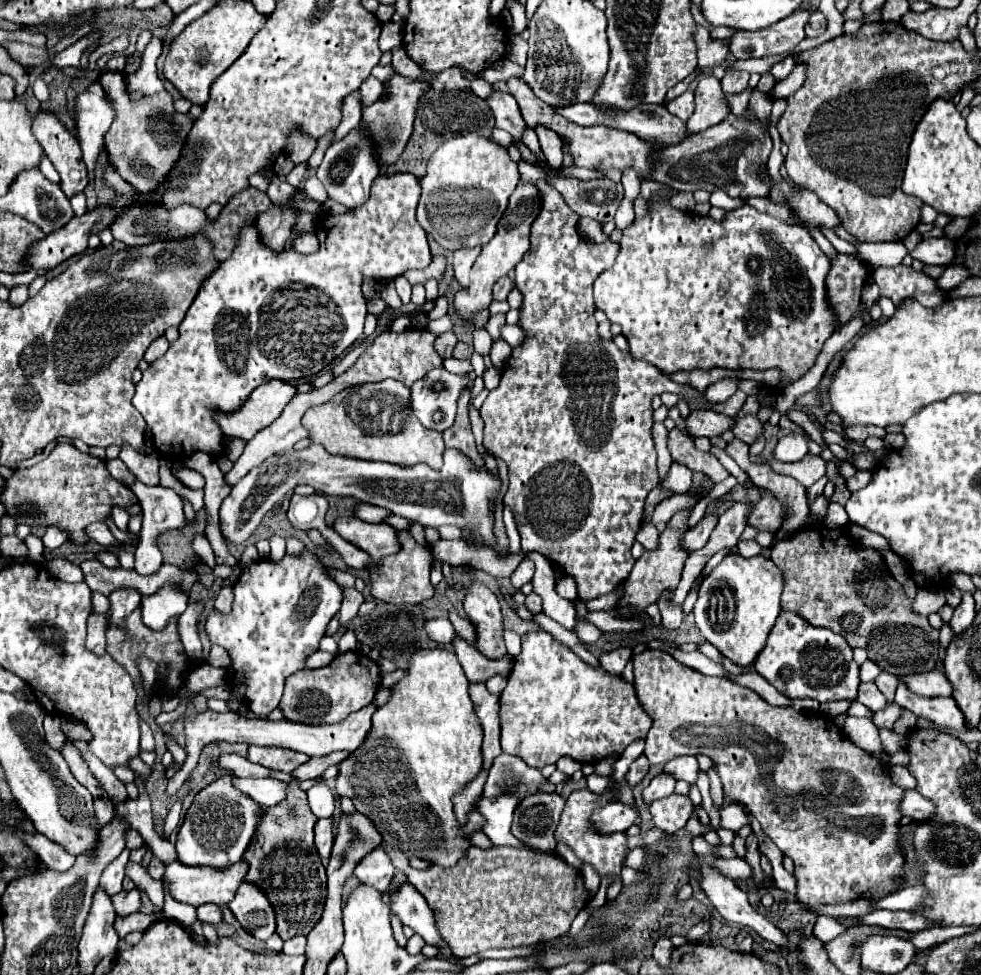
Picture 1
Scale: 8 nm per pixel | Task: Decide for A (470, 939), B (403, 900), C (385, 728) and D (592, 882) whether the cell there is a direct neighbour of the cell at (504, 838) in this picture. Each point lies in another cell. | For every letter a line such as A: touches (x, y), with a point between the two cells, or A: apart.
A: touches (509, 846)
B: apart
C: touches (482, 818)
D: apart

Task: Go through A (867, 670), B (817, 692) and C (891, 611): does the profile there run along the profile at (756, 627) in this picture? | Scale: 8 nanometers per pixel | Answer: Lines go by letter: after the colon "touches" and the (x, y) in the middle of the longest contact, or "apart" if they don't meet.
A: apart
B: touches (767, 638)
C: touches (783, 580)

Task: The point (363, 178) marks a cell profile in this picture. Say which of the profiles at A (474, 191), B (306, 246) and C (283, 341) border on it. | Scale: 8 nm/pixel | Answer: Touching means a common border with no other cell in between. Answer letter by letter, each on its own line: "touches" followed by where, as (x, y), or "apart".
A: apart
B: apart
C: touches (370, 193)

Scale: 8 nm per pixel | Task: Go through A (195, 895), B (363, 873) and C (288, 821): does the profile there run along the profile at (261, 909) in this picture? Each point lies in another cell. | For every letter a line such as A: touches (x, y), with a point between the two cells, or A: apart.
A: touches (234, 893)
B: apart
C: touches (267, 900)

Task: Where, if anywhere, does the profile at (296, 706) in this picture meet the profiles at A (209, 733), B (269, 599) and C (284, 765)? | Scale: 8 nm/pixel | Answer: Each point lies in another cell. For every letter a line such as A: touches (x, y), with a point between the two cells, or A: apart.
A: touches (325, 723)
B: touches (284, 684)
C: apart

